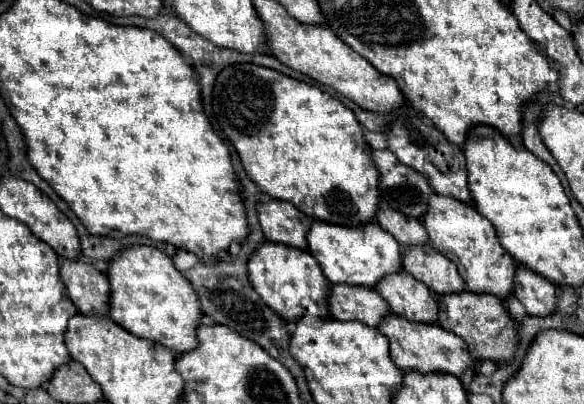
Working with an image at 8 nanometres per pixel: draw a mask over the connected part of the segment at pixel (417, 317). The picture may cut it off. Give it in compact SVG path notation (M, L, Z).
M391 274L381 280L375 290L389 302L391 312L395 312L397 316L421 324L437 322L437 296L411 274Z

